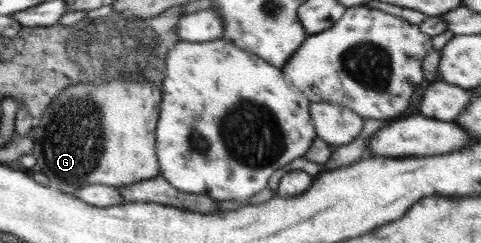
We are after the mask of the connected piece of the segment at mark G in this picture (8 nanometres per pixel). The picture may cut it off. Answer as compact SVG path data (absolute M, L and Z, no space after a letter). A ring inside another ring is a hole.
M112 78L107 82L102 82L101 84L78 82L65 87L62 91L59 91L57 96L54 96L51 99L50 105L48 105L48 107L43 111L41 118L35 122L31 129L31 133L33 133L34 138L34 147L31 153L36 158L36 165L38 165L40 173L48 177L50 180L50 187L71 196L73 196L74 193L78 193L81 189L84 189L84 186L88 185L102 184L118 187L122 185L130 185L146 179L156 178L160 175L160 168L158 168L158 158L155 148L155 129L159 118L161 99L161 87L150 80Z

